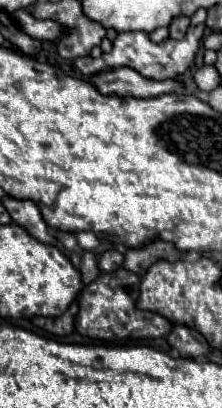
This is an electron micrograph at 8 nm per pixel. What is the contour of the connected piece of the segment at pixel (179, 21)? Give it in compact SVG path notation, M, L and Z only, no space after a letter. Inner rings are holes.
M177 17L177 19L169 25L171 39L183 39L187 27L189 27L189 17Z

